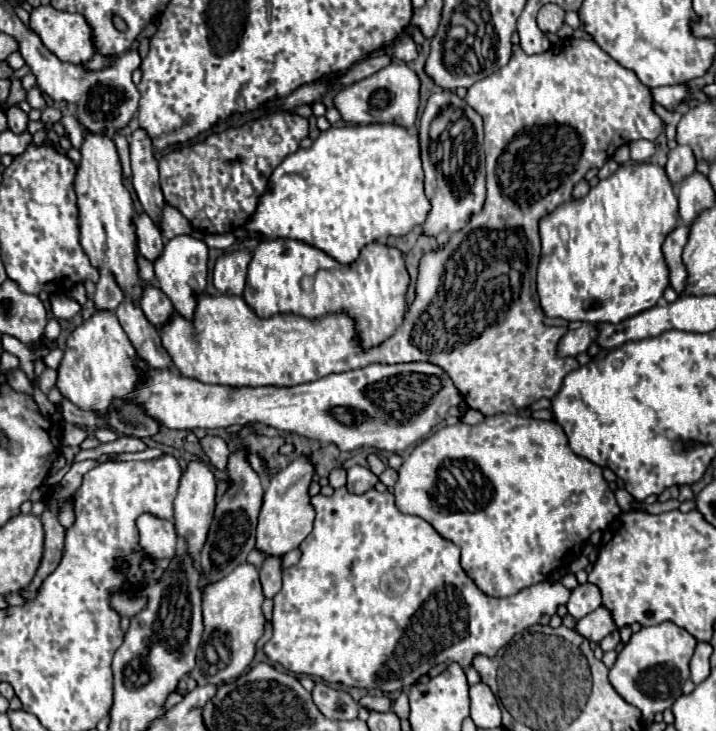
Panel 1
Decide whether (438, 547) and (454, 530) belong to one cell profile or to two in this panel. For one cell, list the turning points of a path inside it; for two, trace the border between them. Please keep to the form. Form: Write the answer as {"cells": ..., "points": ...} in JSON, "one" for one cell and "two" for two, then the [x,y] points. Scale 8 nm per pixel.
{"cells":"two","points":[[399,510],[403,514],[422,518],[435,529],[437,534],[456,544],[460,548],[460,565],[464,568],[465,574],[472,578],[477,586]]}

